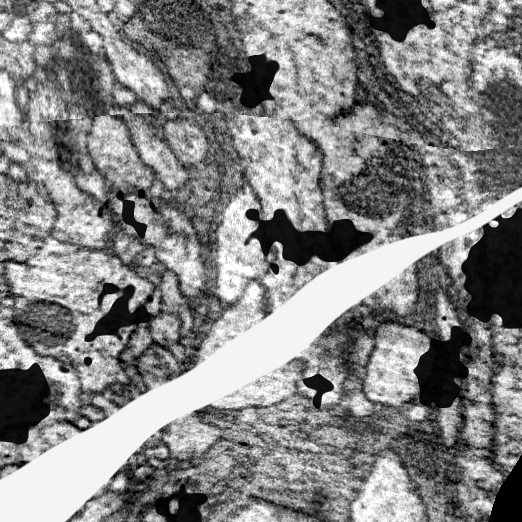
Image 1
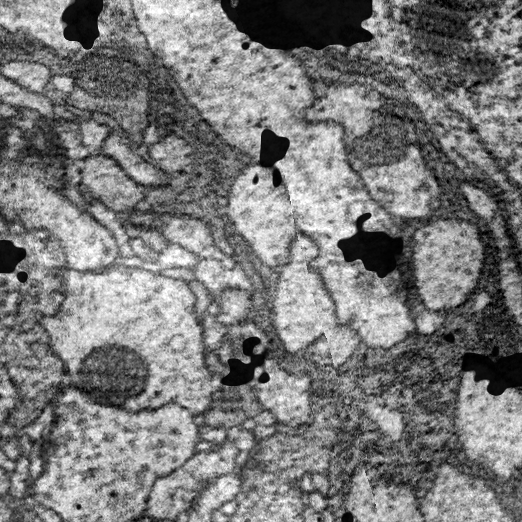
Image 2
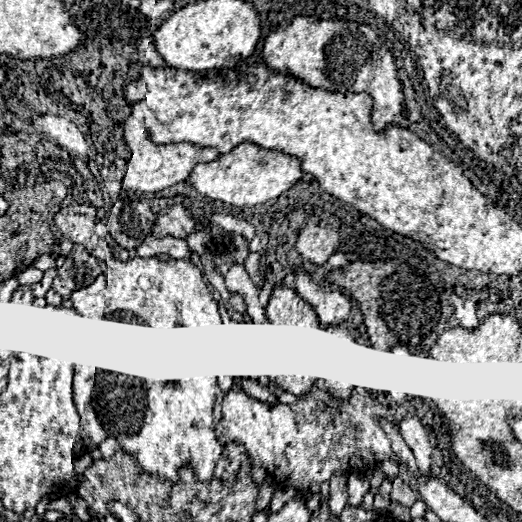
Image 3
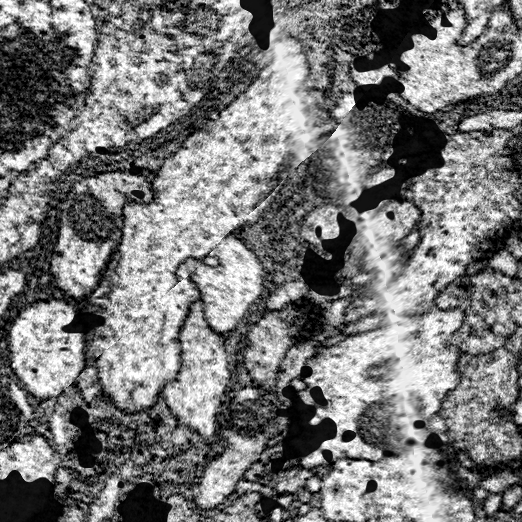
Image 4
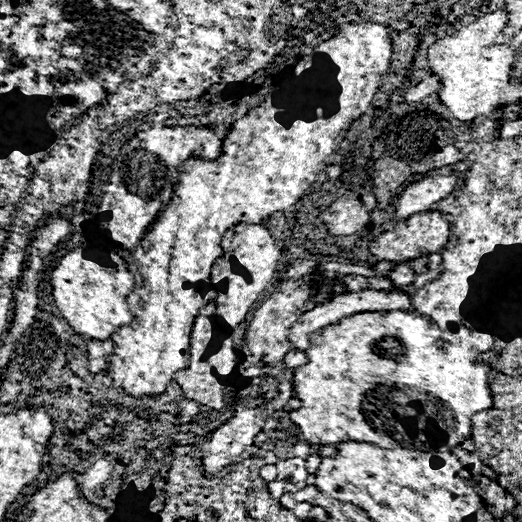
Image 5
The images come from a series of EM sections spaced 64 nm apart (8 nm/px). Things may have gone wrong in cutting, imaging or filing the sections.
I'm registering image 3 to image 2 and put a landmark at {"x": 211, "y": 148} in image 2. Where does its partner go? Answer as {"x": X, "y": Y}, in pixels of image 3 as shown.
{"x": 326, "y": 203}

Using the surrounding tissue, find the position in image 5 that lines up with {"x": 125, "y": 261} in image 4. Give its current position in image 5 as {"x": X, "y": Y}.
{"x": 177, "y": 216}

